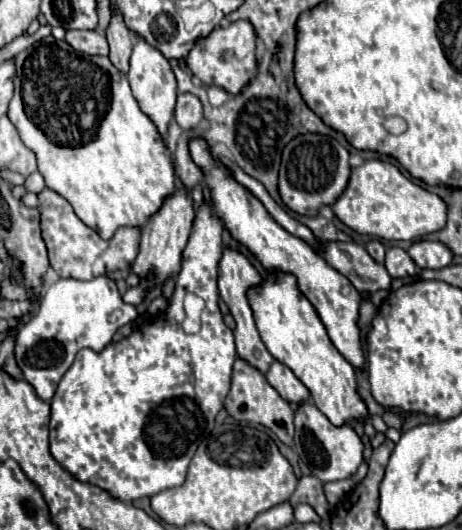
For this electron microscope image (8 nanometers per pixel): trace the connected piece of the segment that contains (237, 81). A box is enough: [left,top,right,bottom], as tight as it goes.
[187,20,257,96]

